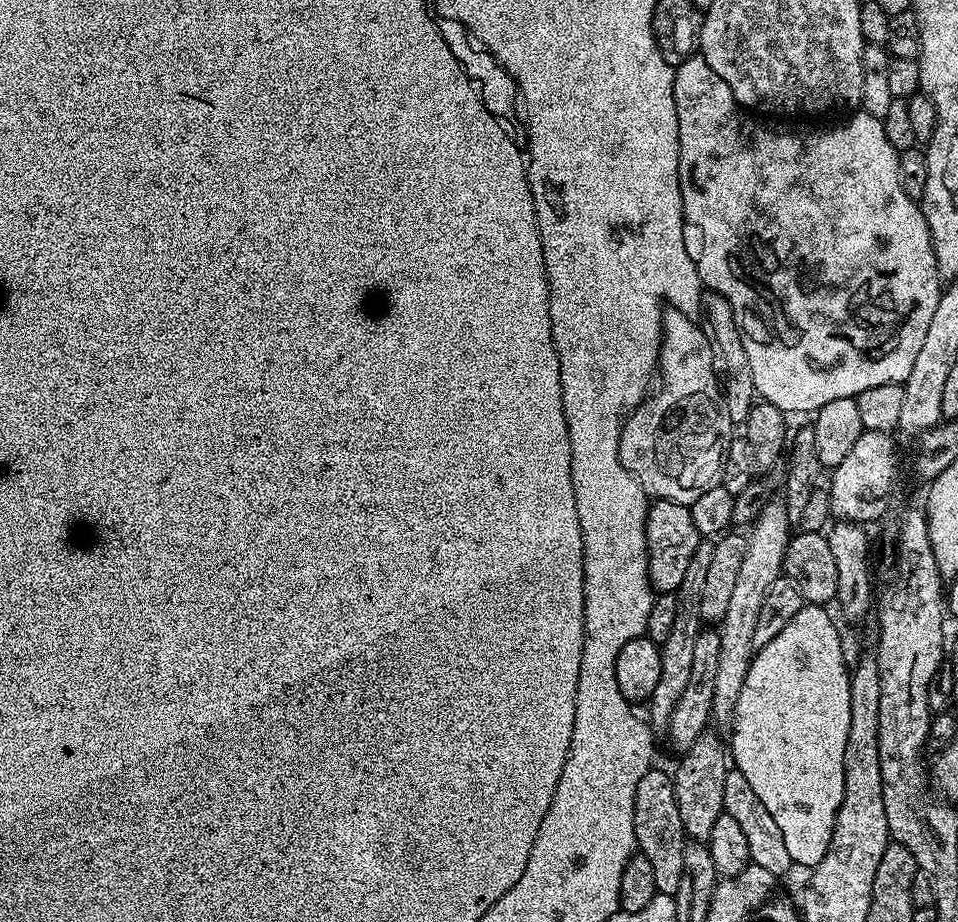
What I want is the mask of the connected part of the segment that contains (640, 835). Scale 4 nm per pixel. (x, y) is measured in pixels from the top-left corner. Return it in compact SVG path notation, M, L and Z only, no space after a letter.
M659 766L649 768L646 774L642 774L642 782L638 782L634 796L634 834L638 852L651 863L659 895L675 896L684 873L686 835L678 810L678 798L675 797L673 777L668 772L664 773Z

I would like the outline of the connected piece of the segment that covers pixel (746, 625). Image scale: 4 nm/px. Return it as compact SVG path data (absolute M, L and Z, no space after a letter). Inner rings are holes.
M773 498L768 501L765 508L761 510L747 533L746 554L742 558L742 567L738 570L738 579L734 586L734 595L730 598L730 606L726 609L723 620L719 621L718 631L720 634L720 649L718 650L718 670L714 670L714 702L712 703L712 720L715 723L731 725L738 706L738 698L744 693L746 674L752 665L754 655L754 626L758 626L758 614L766 602L766 598L772 595L772 588L777 580L781 579L784 571L784 555L788 549L788 541L794 530L794 521L788 517L788 511L783 499Z

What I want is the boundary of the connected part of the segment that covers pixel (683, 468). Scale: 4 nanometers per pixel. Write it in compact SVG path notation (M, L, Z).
M665 311L664 338L660 341L658 387L639 408L633 408L627 413L620 430L620 461L632 478L657 500L669 500L689 506L703 492L721 483L726 441L734 431L724 405L724 396L720 392L720 383L716 380L712 342L708 339L707 331L699 323L696 325L696 322L684 312Z

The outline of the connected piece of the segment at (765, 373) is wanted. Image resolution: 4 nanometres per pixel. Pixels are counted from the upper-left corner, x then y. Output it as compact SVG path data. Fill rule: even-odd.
M697 54L688 57L681 64L675 65L676 77L674 78L674 102L678 110L678 134L680 135L680 153L678 154L678 178L680 179L680 189L682 190L682 210L684 211L684 241L686 242L686 254L696 264L696 269L700 275L701 285L708 292L716 292L730 302L730 310L734 310L736 325L742 338L742 346L746 346L746 358L750 358L750 374L754 374L754 386L756 395L763 403L778 406L785 414L792 412L808 412L815 414L819 408L826 406L826 402L835 402L838 398L850 398L862 394L862 390L871 390L874 386L886 386L887 384L903 384L905 378L910 374L910 369L914 366L914 358L918 358L918 349L922 346L922 341L926 339L926 330L934 318L934 310L938 310L938 302L942 291L942 277L936 268L934 258L934 246L930 238L928 223L924 217L924 209L917 201L912 200L902 190L902 182L898 182L898 158L900 153L886 138L883 119L879 116L871 116L869 112L856 110L857 112L849 118L845 124L840 124L837 128L824 128L821 132L783 132L780 128L771 128L768 124L763 124L755 115L749 114L745 109L737 104L730 86L710 70L710 66L705 62L704 57Z

